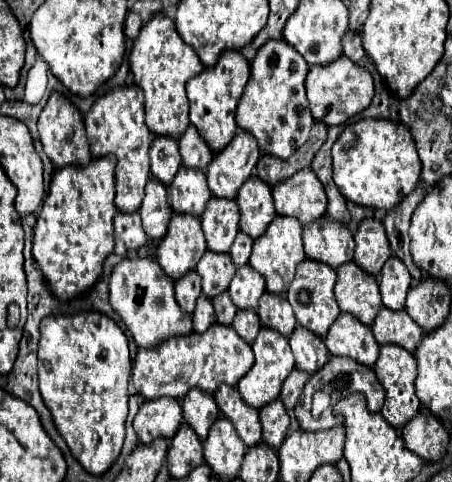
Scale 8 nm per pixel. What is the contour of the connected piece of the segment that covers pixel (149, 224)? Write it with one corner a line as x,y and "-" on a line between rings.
155,179
147,181
145,197
143,197
139,213
143,219
145,233
151,239
161,239
165,235
169,219
173,215
173,209
167,201
167,187
161,181
155,181

